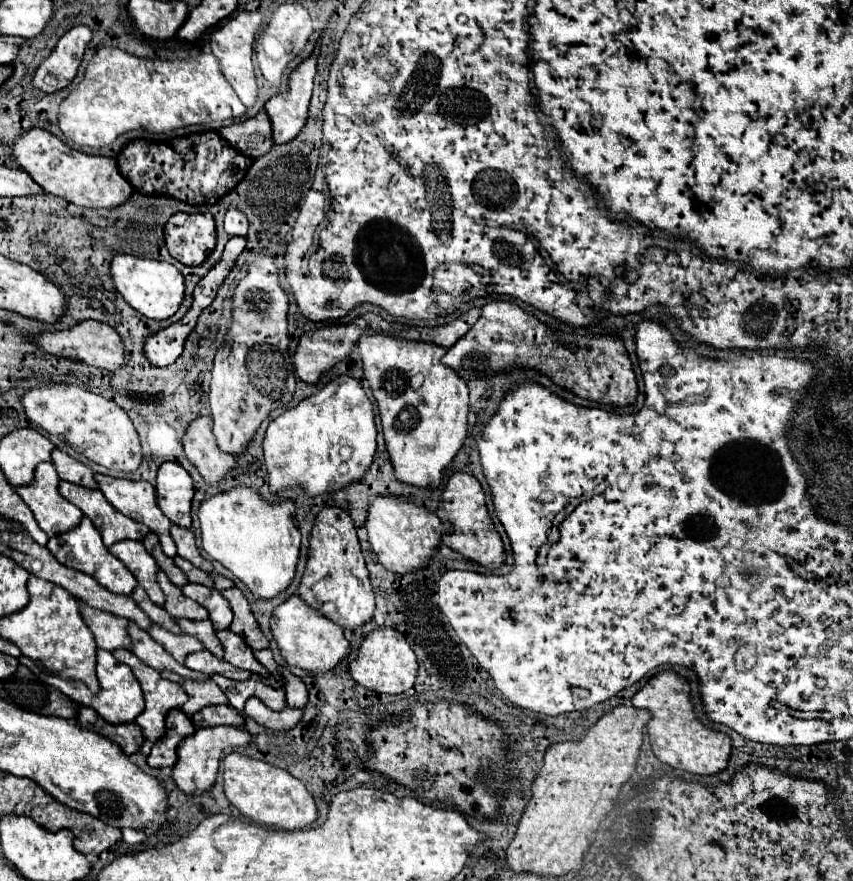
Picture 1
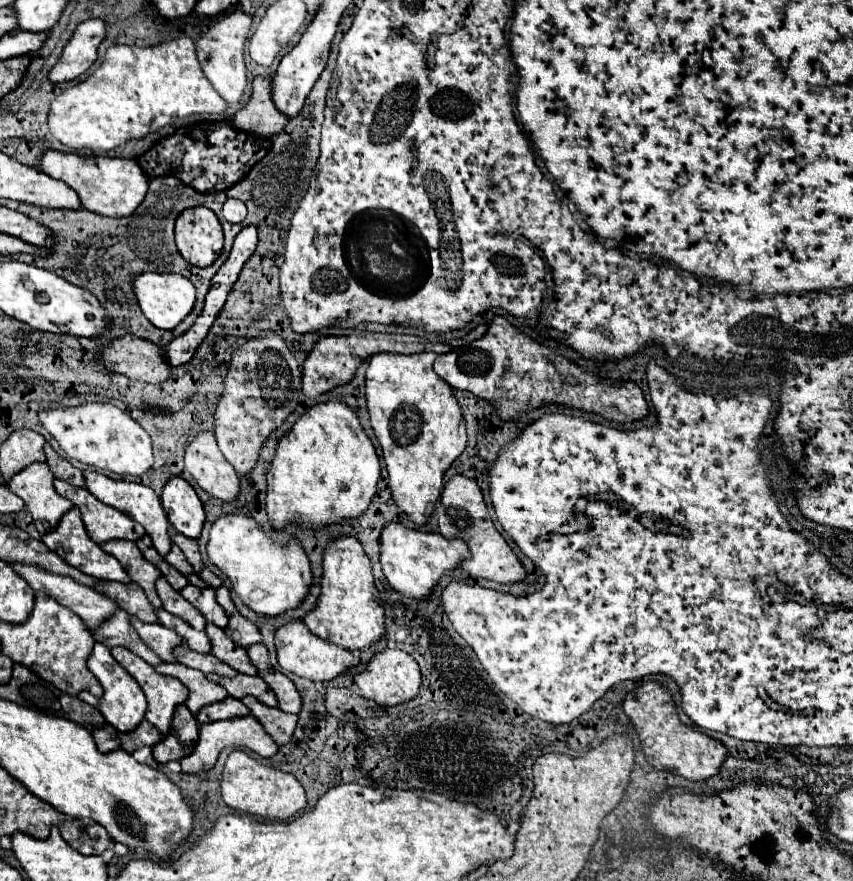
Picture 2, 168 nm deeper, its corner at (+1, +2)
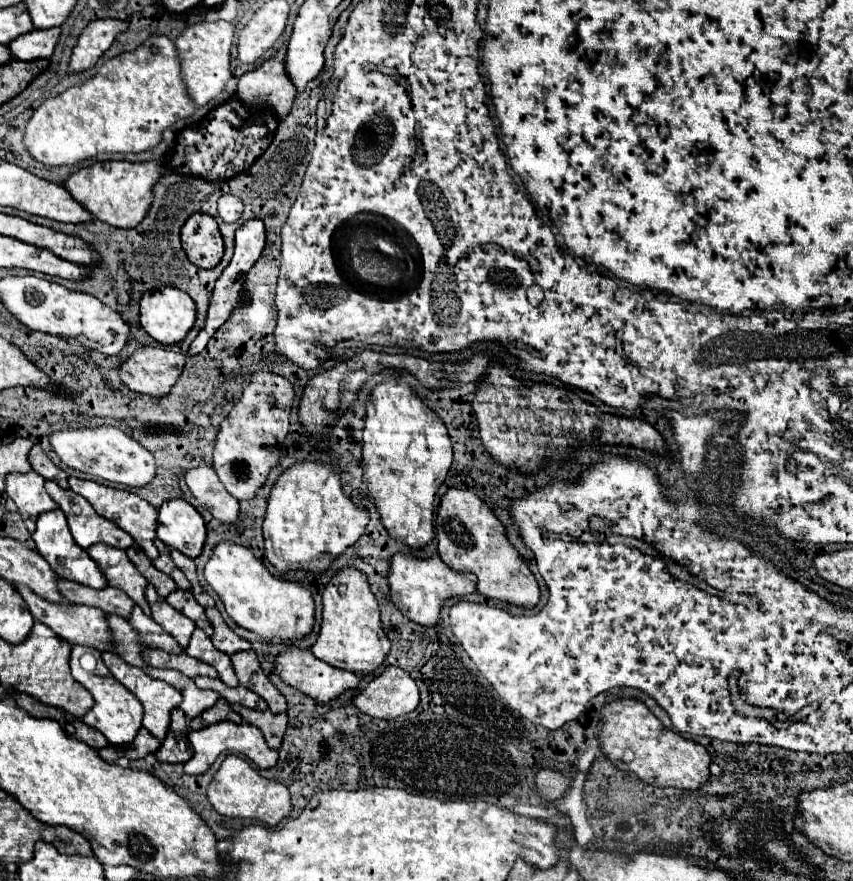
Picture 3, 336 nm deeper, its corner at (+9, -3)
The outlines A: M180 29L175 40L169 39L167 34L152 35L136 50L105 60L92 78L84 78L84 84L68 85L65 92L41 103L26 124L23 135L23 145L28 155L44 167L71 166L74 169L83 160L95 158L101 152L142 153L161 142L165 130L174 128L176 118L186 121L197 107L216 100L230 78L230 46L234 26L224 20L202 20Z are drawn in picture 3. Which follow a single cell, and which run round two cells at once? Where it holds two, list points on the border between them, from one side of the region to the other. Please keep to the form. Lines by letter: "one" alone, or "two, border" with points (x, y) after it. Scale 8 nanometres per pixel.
A: two, border (173, 40), (172, 46), (179, 60), (180, 79), (183, 83), (184, 91), (196, 107)

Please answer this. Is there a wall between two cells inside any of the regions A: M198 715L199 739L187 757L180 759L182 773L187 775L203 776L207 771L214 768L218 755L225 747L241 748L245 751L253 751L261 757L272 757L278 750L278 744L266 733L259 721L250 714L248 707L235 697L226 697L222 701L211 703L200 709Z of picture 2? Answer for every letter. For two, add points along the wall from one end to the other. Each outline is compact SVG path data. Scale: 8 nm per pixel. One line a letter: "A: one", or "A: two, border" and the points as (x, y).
A: two, border (250, 714), (210, 721), (205, 724)

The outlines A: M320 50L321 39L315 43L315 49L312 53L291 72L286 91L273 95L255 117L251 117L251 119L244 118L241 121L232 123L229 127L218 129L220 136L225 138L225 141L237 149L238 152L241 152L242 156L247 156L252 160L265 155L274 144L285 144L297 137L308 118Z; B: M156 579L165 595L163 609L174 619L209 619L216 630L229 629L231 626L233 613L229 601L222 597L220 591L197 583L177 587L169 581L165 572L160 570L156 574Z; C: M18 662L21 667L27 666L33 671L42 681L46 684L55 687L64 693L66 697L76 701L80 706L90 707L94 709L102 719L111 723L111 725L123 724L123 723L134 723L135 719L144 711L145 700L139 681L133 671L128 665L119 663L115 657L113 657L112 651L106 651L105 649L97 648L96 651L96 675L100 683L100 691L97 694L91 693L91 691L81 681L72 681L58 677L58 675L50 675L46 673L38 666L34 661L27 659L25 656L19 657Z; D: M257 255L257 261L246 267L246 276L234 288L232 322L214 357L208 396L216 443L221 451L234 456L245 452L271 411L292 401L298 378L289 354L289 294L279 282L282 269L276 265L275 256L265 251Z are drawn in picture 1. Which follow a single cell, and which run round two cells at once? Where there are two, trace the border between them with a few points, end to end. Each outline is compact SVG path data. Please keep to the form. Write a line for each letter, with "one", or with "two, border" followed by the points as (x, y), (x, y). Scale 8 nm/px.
A: two, border (264, 107), (272, 128), (274, 143)
B: two, border (180, 587), (180, 590), (186, 596), (198, 602), (208, 612), (209, 618)
C: one
D: one

